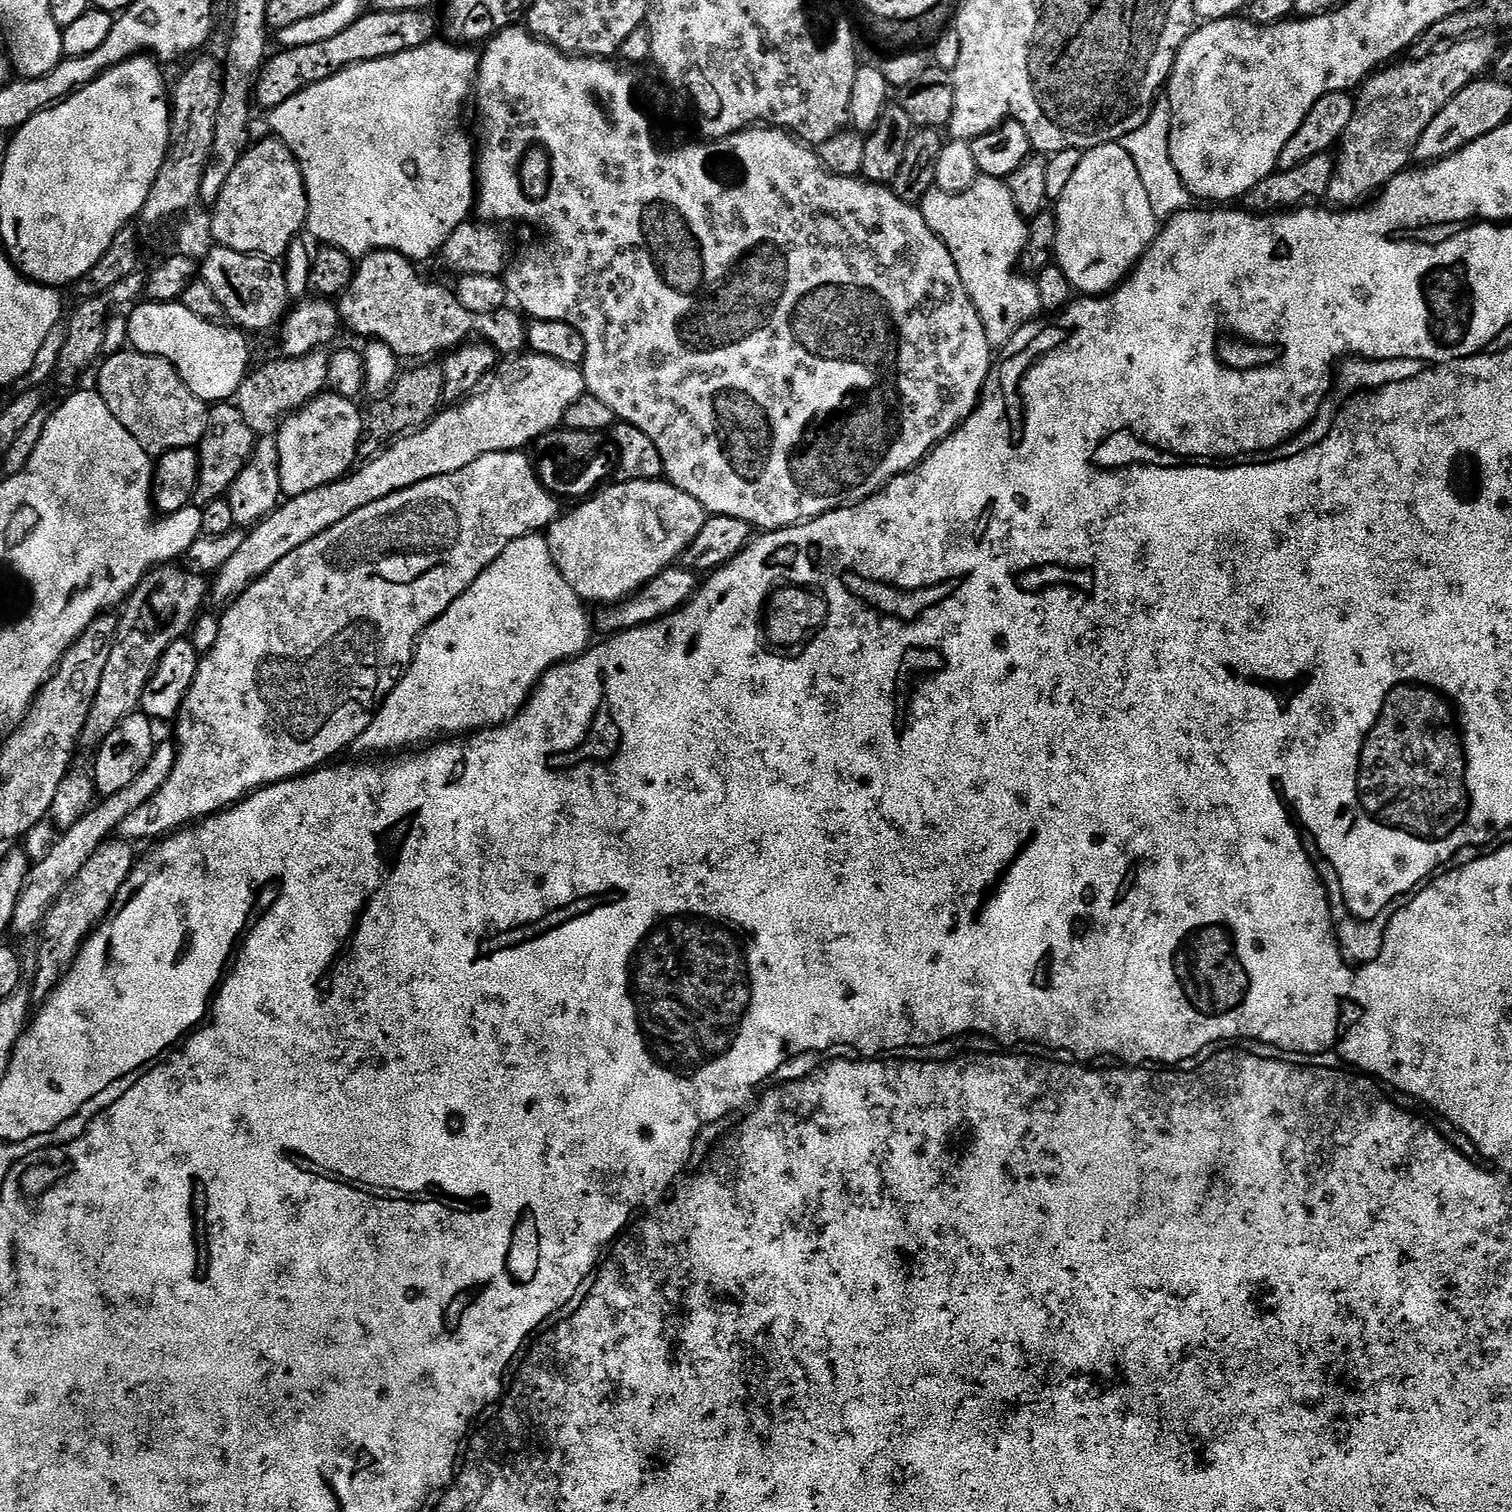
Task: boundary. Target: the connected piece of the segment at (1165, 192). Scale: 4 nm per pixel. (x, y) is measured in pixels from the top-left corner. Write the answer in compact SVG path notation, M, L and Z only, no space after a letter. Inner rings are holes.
M1162 94L1156 100L1151 110L1150 118L1147 119L1133 134L1123 137L1121 144L1123 149L1130 154L1138 169L1142 186L1149 195L1150 206L1158 220L1172 219L1180 211L1187 211L1192 203L1188 189L1178 177L1178 170L1174 168L1173 160L1170 158L1170 126L1173 124L1173 106L1166 94Z

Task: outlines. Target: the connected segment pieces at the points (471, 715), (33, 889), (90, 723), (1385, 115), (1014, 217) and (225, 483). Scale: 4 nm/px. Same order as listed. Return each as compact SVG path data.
M543 535L523 536L514 542L510 542L510 546L506 546L506 550L502 550L502 554L498 559L420 635L420 639L416 641L416 651L412 657L411 664L404 671L402 679L388 693L388 697L386 697L384 703L381 704L380 709L376 712L376 717L372 719L370 726L366 726L363 734L356 739L355 751L400 752L403 748L413 747L412 749L415 749L417 746L428 746L441 738L459 738L465 734L479 732L486 728L495 728L508 723L524 707L524 703L532 695L532 690L536 687L536 683L548 673L548 669L556 664L562 664L574 659L575 656L580 655L581 652L589 647L588 624L590 628L590 616L584 613L583 607L585 608L585 605L582 603L580 596L574 594L574 590L570 590L566 578L562 578L562 574L550 554L550 546L547 539Z
M157 743L152 749L150 762L142 766L142 774L138 774L134 782L130 782L124 790L118 790L112 796L103 797L79 822L63 829L61 836L64 837L37 864L35 861L29 867L24 889L18 898L18 906L14 906L11 926L13 933L28 932L32 928L36 930L43 925L44 916L52 908L52 903L60 897L64 887L76 877L78 870L82 870L82 866L90 862L90 858L99 850L101 844L119 829L122 822L126 822L126 818L130 818L130 814L134 814L134 810L138 810L138 806L150 802L150 798L154 798L154 794L158 794L158 790L166 786L166 778L170 778L170 770L174 770L175 761L175 743Z
M157 566L142 578L142 582L132 591L132 595L124 601L118 612L116 635L112 638L110 658L106 662L106 670L102 670L102 678L98 682L98 694L90 706L90 714L86 718L86 726L80 735L80 744L83 747L99 749L99 746L113 730L127 718L133 715L140 707L142 690L146 690L146 682L154 674L162 654L176 640L185 639L192 631L192 624L196 617L201 615L205 597L209 595L210 584L203 575L185 570L180 566Z
M1476 34L1471 38L1449 43L1443 50L1421 55L1421 60L1408 60L1405 64L1396 62L1391 66L1381 67L1359 85L1360 96L1355 97L1354 118L1350 118L1350 126L1346 126L1344 137L1339 142L1338 151L1334 156L1332 181L1328 187L1327 199L1333 200L1331 203L1337 209L1352 210L1363 205L1385 188L1399 172L1405 171L1411 165L1408 163L1413 163L1418 138L1422 138L1430 122L1434 121L1435 116L1459 91L1472 81L1481 79L1487 73L1484 71L1493 67L1498 56L1498 47L1496 48L1495 42L1488 36L1491 35Z
M981 175L965 192L959 192L957 195L946 194L941 188L935 187L920 201L918 207L932 233L944 243L946 250L950 250L950 258L954 258L958 266L962 286L966 286L966 294L970 294L974 310L978 310L978 318L982 318L986 338L992 343L993 349L1003 350L1010 338L1018 334L1018 330L1022 330L1022 326L1031 324L1042 312L1042 298L1038 298L1035 279L1018 271L1024 247L1028 244L1028 225L1014 204L1007 183L994 176Z
M216 402L209 407L208 425L198 445L200 469L198 470L195 507L203 510L210 502L227 497L238 474L242 474L246 462L252 457L257 439L257 433L252 432L250 426L246 426L246 418L242 418L235 403Z

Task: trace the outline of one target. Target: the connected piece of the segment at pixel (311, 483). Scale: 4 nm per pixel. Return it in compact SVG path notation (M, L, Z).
M321 394L280 425L276 445L280 455L280 491L285 497L335 484L357 463L366 420L360 417L356 406L356 400Z

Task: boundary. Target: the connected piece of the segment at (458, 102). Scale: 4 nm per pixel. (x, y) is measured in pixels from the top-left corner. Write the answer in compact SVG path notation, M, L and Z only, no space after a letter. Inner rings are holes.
M433 42L425 48L415 48L390 58L382 58L365 64L355 64L342 70L298 94L286 98L282 106L267 113L268 124L272 127L271 135L287 146L295 156L304 175L304 185L308 195L307 235L321 240L321 245L337 248L353 258L369 256L371 252L396 252L413 262L428 260L443 249L444 243L452 237L454 230L465 223L474 212L476 191L476 162L474 144L468 141L464 133L464 103L474 92L476 72L480 69L480 56L472 53L468 46L457 46L452 42Z

